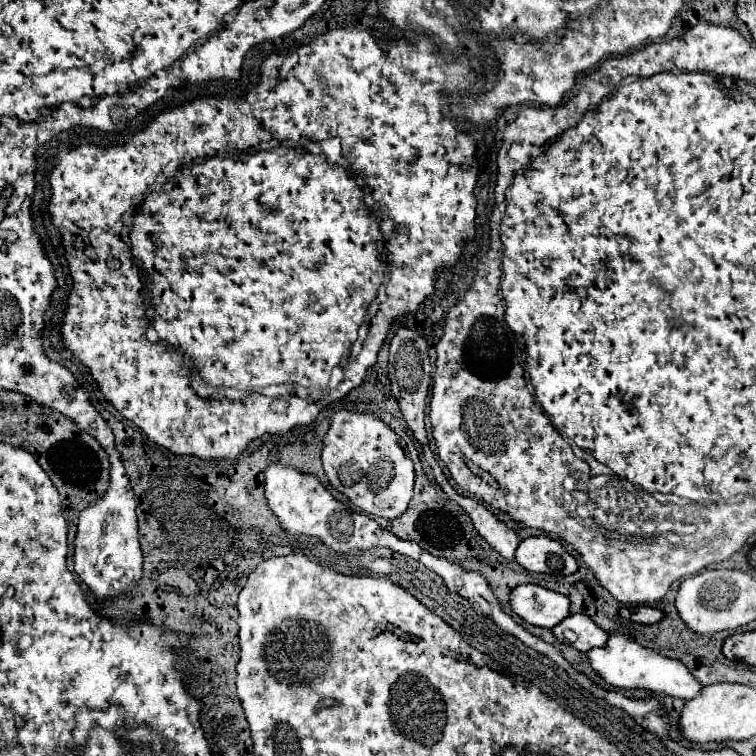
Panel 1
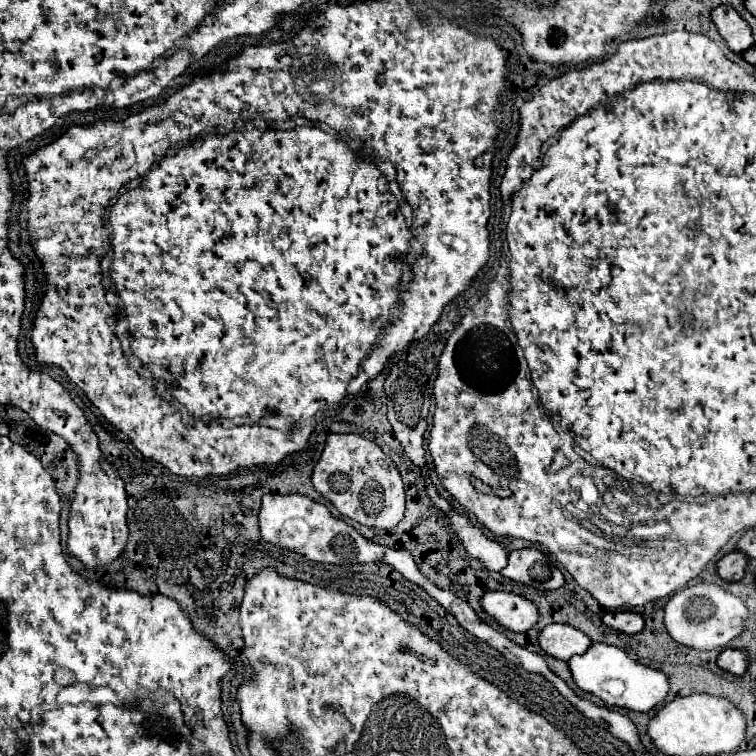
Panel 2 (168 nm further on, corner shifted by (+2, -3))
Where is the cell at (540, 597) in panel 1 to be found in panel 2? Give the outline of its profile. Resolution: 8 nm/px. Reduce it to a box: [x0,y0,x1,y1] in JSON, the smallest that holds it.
[480,591,540,633]

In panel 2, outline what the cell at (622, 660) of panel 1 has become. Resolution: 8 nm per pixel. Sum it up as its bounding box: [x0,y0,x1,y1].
[568,643,668,713]

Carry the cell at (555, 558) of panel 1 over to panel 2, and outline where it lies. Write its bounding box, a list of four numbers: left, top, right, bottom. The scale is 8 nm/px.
[500,547,564,589]

